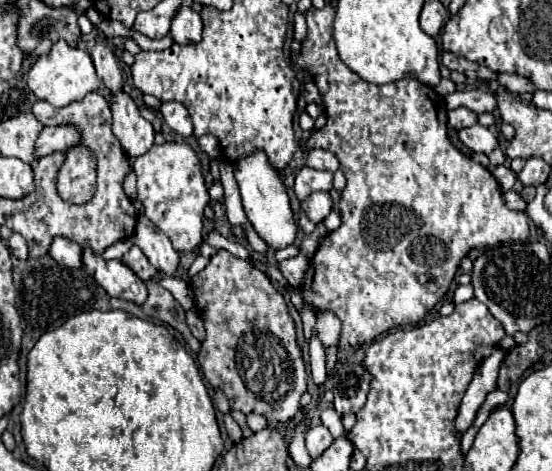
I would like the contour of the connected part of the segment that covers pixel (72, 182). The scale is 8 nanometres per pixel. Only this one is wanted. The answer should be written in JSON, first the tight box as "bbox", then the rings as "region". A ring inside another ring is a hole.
{"bbox":[58,145,96,205],"region":[[[78,145],[66,153],[58,171],[58,195],[66,203],[84,205],[96,189],[96,157],[90,149]]]}

